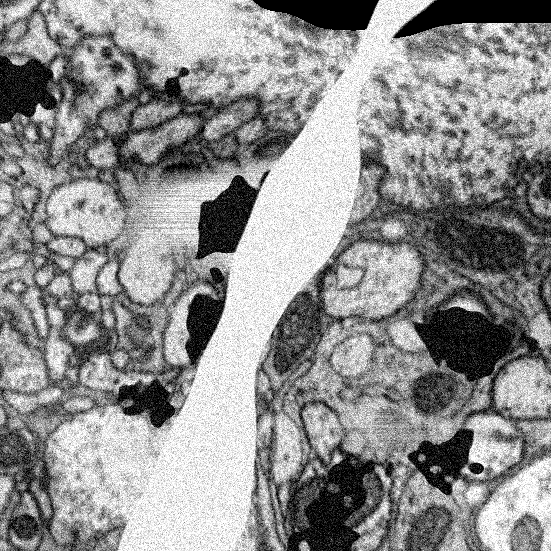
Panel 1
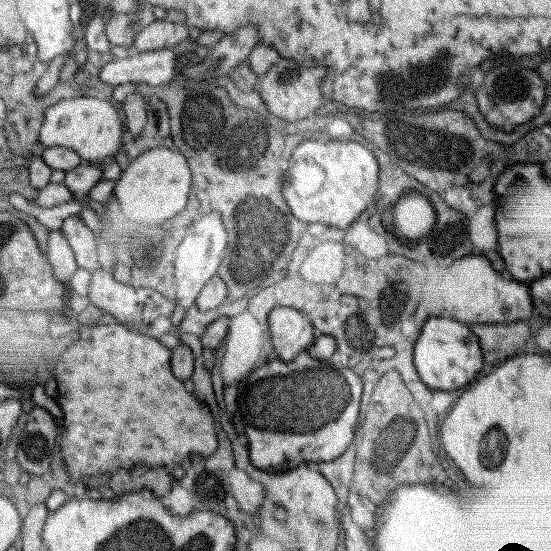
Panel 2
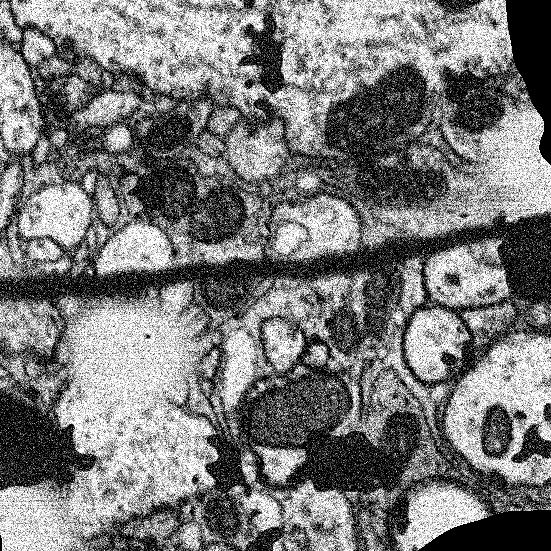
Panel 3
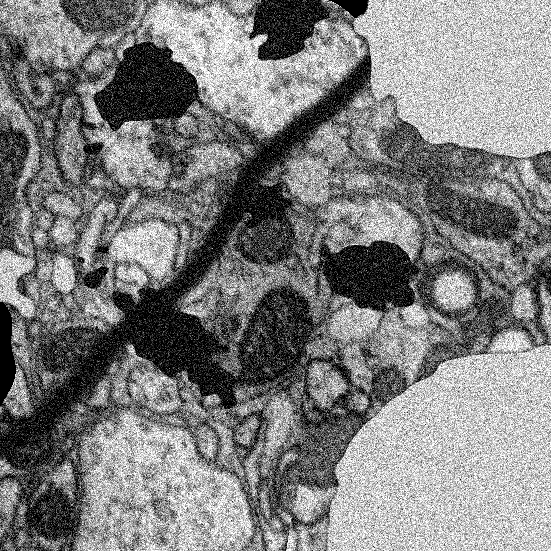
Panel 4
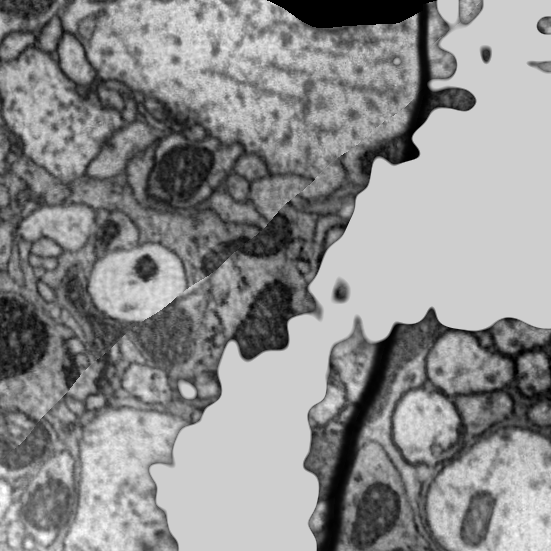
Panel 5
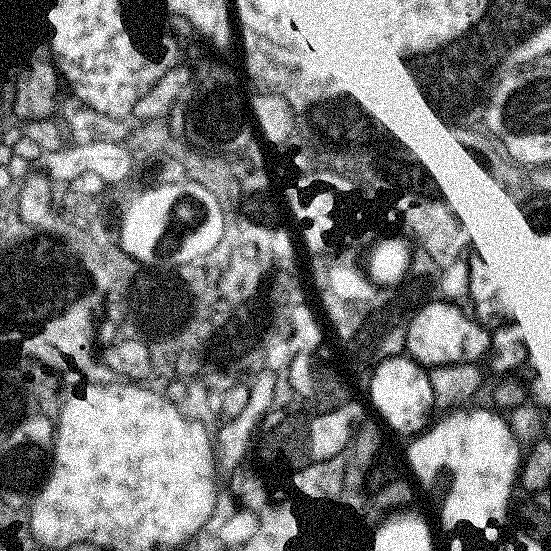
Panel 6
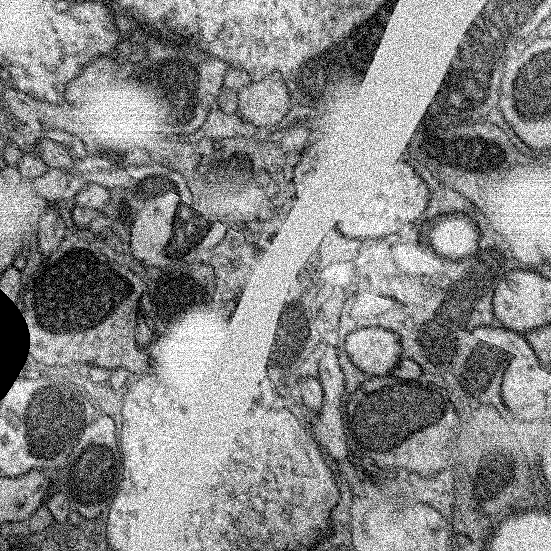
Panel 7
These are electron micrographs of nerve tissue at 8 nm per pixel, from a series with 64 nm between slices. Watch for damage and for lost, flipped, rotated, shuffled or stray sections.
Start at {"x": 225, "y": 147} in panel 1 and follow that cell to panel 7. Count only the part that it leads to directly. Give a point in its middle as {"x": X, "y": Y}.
{"x": 228, "y": 101}

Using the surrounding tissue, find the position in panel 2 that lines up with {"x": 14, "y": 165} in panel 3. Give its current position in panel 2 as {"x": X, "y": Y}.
{"x": 45, "y": 81}

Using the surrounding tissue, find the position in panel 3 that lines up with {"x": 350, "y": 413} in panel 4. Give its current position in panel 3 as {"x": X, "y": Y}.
{"x": 312, "y": 368}

